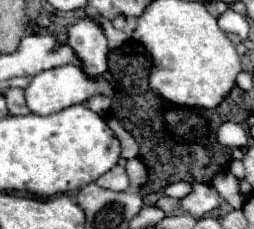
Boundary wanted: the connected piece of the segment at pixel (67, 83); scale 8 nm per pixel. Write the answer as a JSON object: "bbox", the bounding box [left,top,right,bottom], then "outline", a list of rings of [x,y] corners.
{"bbox":[26,65,114,115],"outline":[[[62,65],[62,67],[40,71],[26,87],[26,103],[28,103],[30,111],[36,115],[50,115],[50,113],[62,111],[70,105],[78,105],[78,103],[86,101],[92,95],[110,95],[112,97],[114,89],[108,81],[88,83],[88,79],[84,79],[84,71],[80,71],[80,67],[76,67],[76,65]]]}

